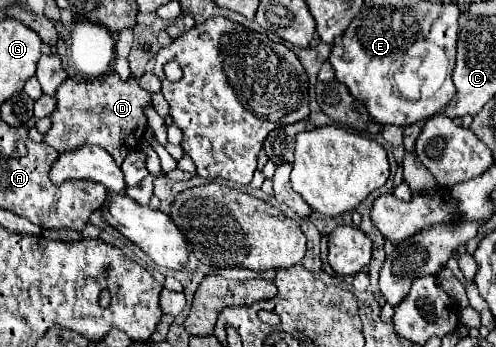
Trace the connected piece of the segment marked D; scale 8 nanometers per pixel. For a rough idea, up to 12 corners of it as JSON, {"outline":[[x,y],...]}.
{"outline":[[113,71],[65,79],[45,143],[139,149],[151,95]]}

